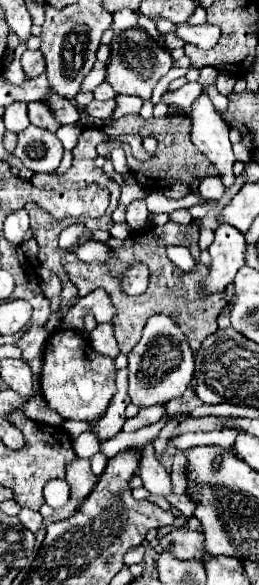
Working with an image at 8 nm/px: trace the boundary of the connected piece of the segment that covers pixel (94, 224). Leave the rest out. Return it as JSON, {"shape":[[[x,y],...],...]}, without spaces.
{"shape":[[[89,128],[89,130],[83,130],[83,134],[79,136],[79,144],[73,148],[73,164],[71,168],[59,176],[59,174],[35,174],[33,178],[33,186],[41,188],[41,190],[73,190],[73,188],[83,188],[85,184],[98,184],[101,188],[105,188],[110,192],[110,205],[105,212],[103,218],[87,218],[85,220],[85,226],[87,230],[109,230],[113,226],[113,220],[111,220],[111,214],[114,212],[118,205],[118,200],[120,197],[120,186],[117,182],[109,180],[103,176],[103,170],[95,168],[95,158],[97,158],[97,144],[101,140],[107,140],[107,136],[103,134],[103,130],[99,128]]]}

